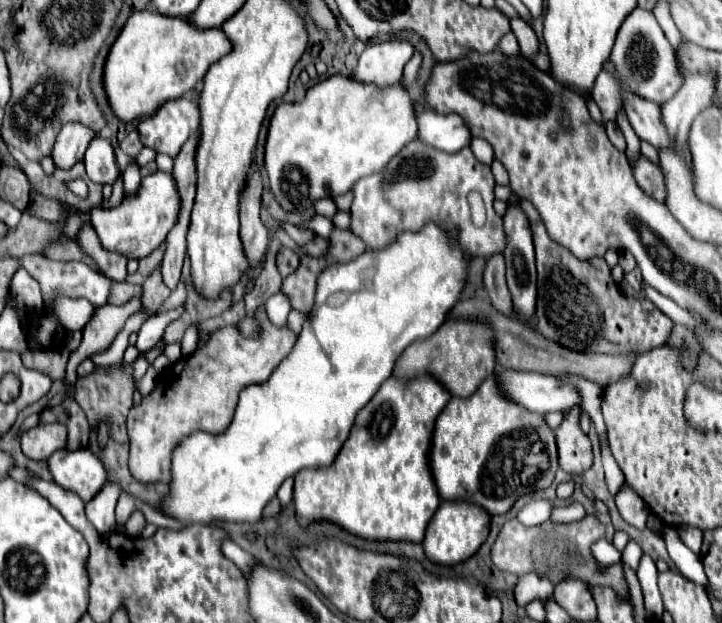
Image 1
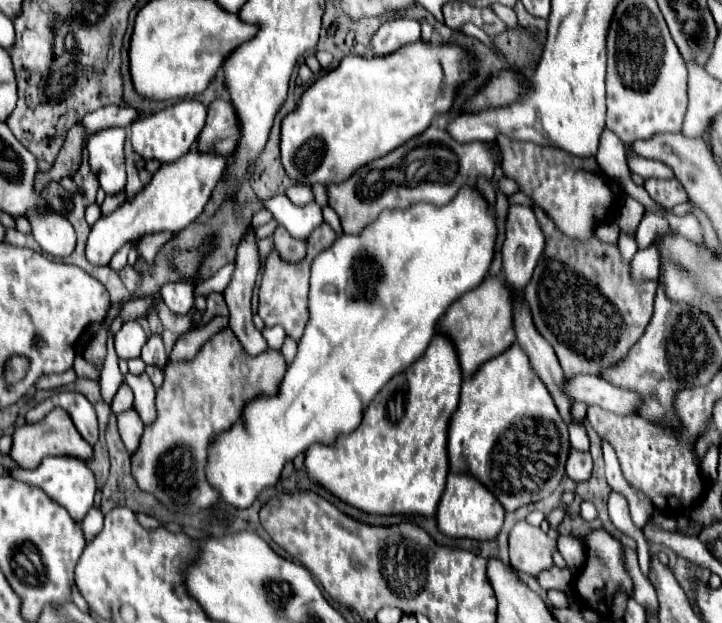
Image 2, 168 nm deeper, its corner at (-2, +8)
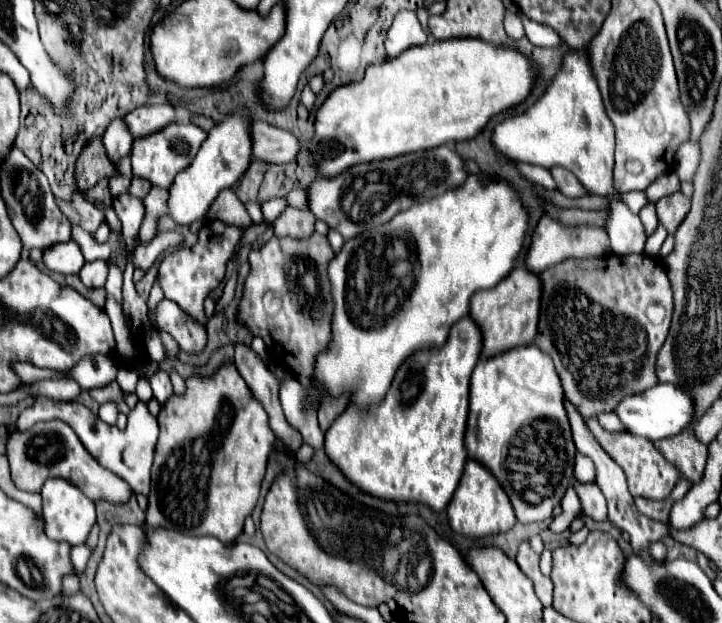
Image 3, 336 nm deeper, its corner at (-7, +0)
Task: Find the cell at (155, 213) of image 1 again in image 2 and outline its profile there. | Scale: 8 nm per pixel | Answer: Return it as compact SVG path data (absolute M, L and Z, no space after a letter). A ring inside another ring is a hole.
M190 150L188 154L180 156L172 164L162 164L160 170L152 176L152 182L132 200L122 204L110 216L100 218L90 232L86 244L86 258L94 266L106 266L116 250L120 250L126 242L138 242L146 234L154 232L180 232L188 224L192 224L204 210L206 202L212 196L218 180L226 170L228 158L216 152L200 152Z

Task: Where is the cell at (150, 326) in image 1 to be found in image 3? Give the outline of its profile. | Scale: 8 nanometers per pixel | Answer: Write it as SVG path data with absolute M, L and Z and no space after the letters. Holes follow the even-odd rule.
M159 368L151 378L149 378L149 382L151 382L151 388L153 388L153 396L161 402L161 406L163 406L163 402L173 394L173 386L171 386L171 380L169 380L169 374L163 370L163 368Z

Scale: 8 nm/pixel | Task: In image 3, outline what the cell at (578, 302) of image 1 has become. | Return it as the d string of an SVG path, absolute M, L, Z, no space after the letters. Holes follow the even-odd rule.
M605 254L591 258L565 258L557 266L547 268L539 274L541 280L541 316L539 330L535 336L535 346L551 356L555 362L555 370L561 378L563 390L577 404L577 410L591 418L599 412L611 412L617 400L633 392L645 392L657 384L657 376L653 372L657 350L665 342L669 320L673 312L673 294L667 272L657 258L643 254ZM651 304L661 304L665 312L665 320L661 324L651 324L645 318L645 310Z

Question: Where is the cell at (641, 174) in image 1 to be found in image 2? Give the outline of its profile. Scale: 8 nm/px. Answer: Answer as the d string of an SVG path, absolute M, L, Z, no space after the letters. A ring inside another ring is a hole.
M672 178L672 180L648 180L644 184L644 188L650 194L650 198L664 208L674 208L674 206L688 200L682 184L676 178Z

